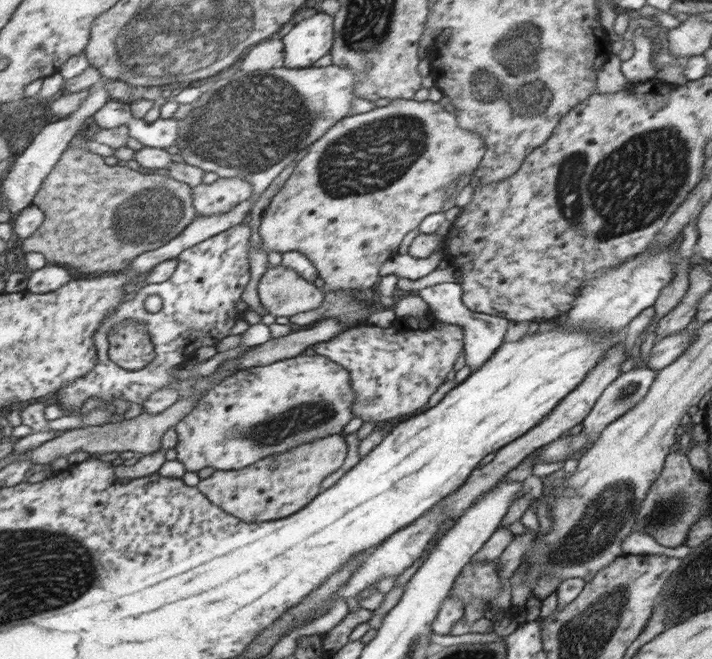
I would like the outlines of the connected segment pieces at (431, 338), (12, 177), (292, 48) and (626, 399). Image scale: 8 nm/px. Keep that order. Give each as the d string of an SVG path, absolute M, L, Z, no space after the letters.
M428 312L423 318L394 317L392 323L387 328L379 328L378 326L366 323L357 324L357 326L351 326L341 334L334 336L331 340L325 340L314 344L313 348L316 354L330 358L333 362L338 362L340 365L347 367L347 370L350 370L350 375L352 376L351 380L353 382L351 386L353 387L353 391L355 391L355 405L353 405L354 417L359 418L363 422L373 422L376 425L383 422L386 425L394 418L396 420L399 416L406 416L407 414L411 414L411 412L415 412L415 410L419 410L419 408L427 402L427 398L435 392L435 388L445 380L445 376L447 376L447 372L451 370L451 366L453 366L453 362L455 362L457 356L459 356L461 352L464 352L463 339L463 331L460 326L455 326L454 324L443 324Z
M100 80L89 89L89 96L83 100L81 106L73 114L49 124L48 127L43 126L43 129L35 135L33 141L28 146L25 146L19 156L14 158L14 165L7 173L1 189L3 202L7 202L11 215L15 212L20 213L24 208L32 204L33 198L36 198L39 190L41 190L43 181L60 161L62 154L67 150L67 146L71 144L71 140L79 134L83 122L113 100L109 90L107 90L107 86L104 86L103 83L104 80Z
M316 12L295 24L283 37L287 68L309 68L314 62L327 56L333 48L335 28L333 16Z
M634 368L617 375L609 385L603 390L602 394L597 398L595 405L591 411L585 416L581 422L581 435L586 436L587 446L593 444L603 428L607 427L613 420L625 414L633 406L637 405L649 389L653 382L657 370L649 370L648 368Z

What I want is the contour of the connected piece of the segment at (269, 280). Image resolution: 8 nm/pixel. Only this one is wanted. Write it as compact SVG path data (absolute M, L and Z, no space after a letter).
M280 264L260 280L262 306L273 316L295 316L322 308L326 293L296 270Z

